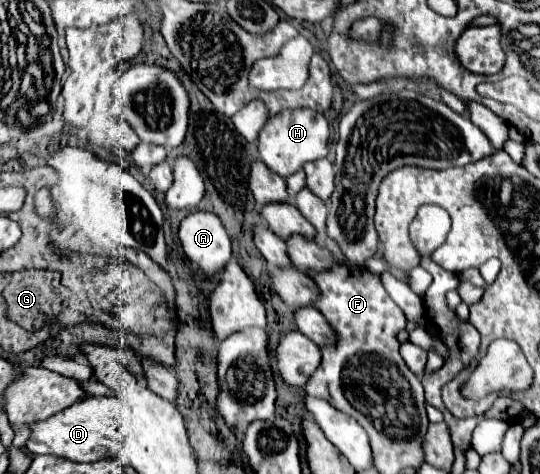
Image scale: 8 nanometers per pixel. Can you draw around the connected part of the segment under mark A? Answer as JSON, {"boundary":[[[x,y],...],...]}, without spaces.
{"boundary":[[[192,211],[182,219],[178,239],[186,259],[202,271],[206,281],[216,279],[232,257],[232,241],[214,213]]]}

